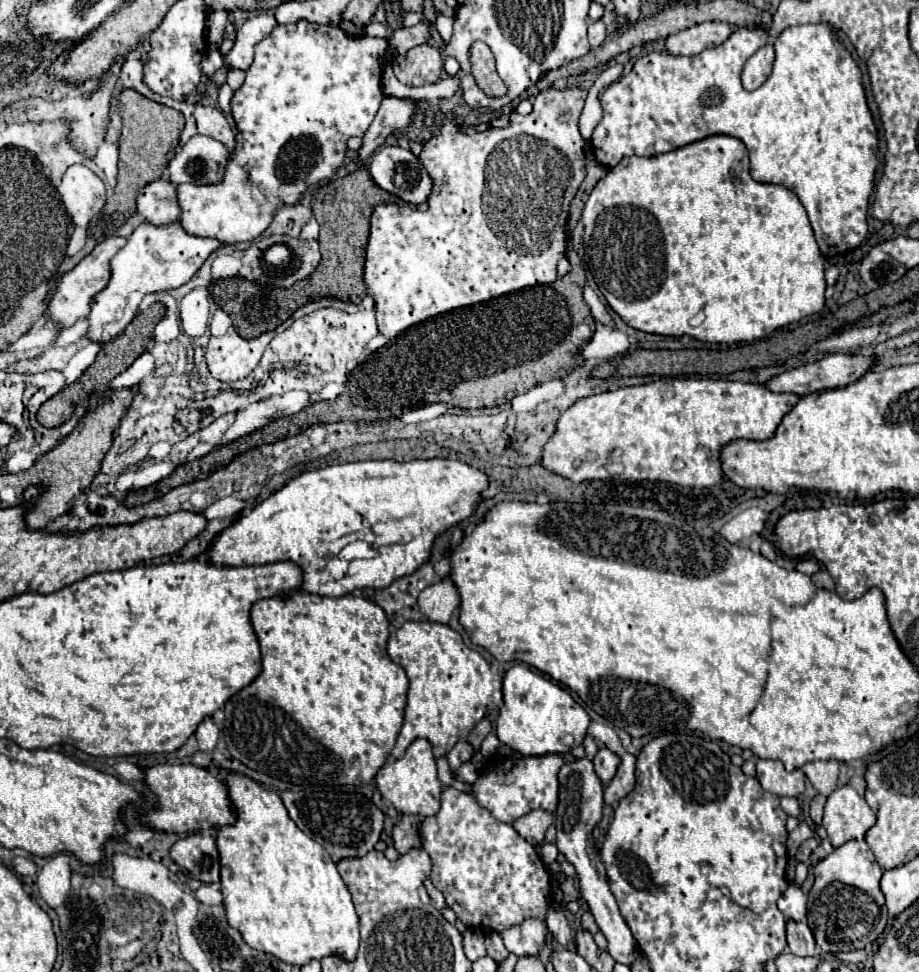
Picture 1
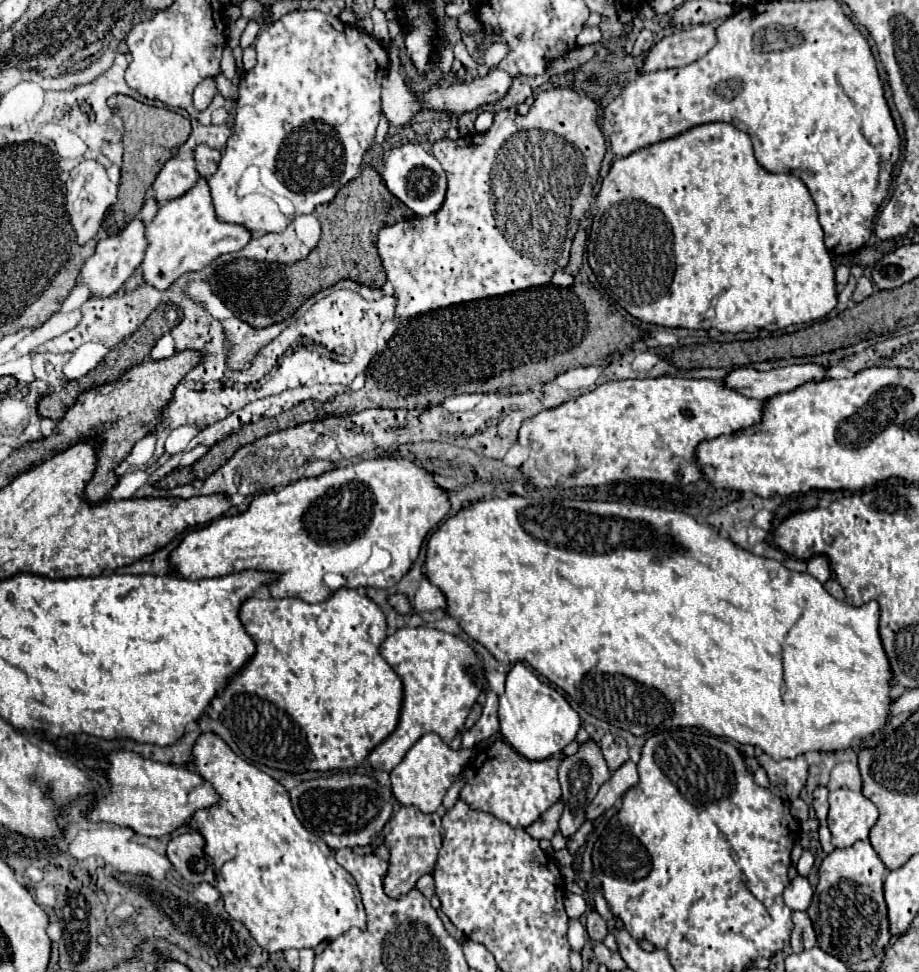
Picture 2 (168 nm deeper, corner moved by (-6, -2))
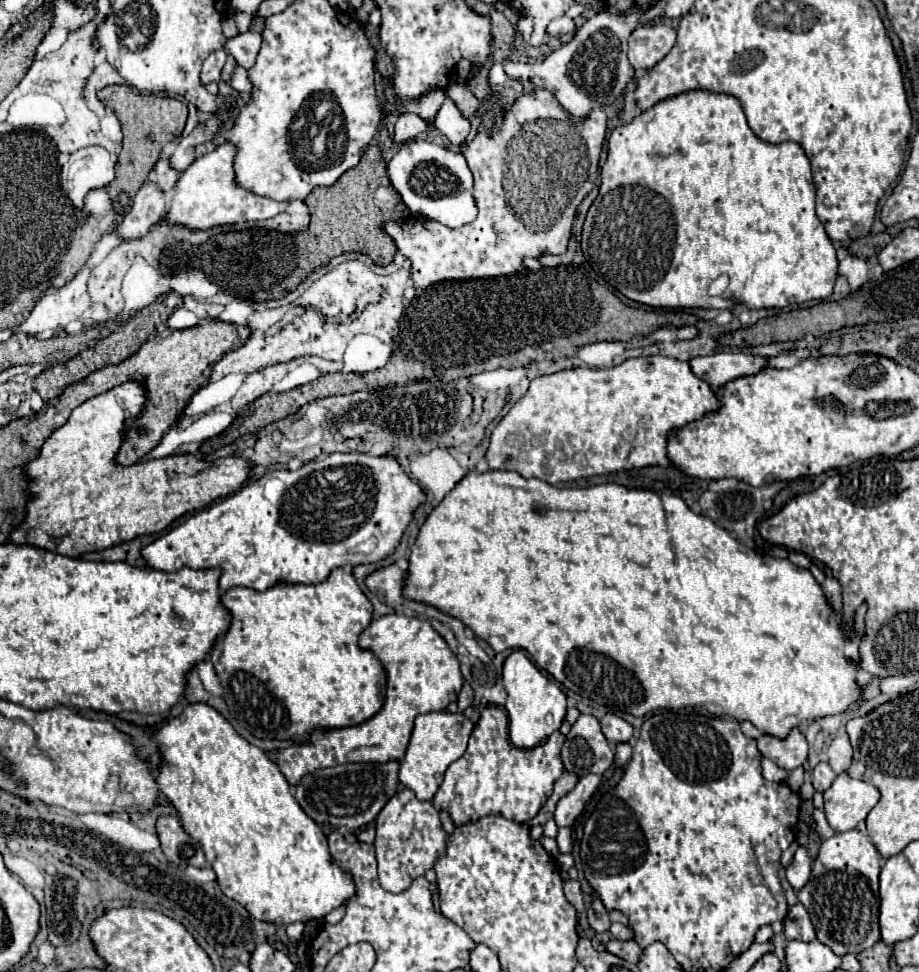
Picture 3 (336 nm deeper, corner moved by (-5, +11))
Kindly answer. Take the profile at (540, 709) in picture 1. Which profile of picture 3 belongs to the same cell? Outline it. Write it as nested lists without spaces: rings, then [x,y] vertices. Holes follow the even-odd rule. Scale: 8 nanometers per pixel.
[[[515,650],[507,656],[503,664],[503,686],[507,690],[507,704],[504,707],[509,714],[509,738],[517,748],[535,748],[559,730],[567,714],[567,698],[555,682],[551,682],[549,676],[545,676],[527,658],[523,650]]]

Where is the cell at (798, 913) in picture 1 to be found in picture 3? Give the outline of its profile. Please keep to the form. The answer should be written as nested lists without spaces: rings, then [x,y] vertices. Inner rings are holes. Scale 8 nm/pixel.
[[[799,846],[791,864],[787,866],[787,882],[793,886],[795,892],[799,892],[807,884],[809,876],[811,876],[811,860],[807,856],[807,850]]]

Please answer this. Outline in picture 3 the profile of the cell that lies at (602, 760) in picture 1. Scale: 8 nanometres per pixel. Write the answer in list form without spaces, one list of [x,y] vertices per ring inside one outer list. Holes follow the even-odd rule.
[[[607,714],[601,720],[601,730],[605,734],[605,738],[611,744],[619,744],[619,742],[629,742],[629,738],[633,736],[633,728],[619,716],[615,714]]]

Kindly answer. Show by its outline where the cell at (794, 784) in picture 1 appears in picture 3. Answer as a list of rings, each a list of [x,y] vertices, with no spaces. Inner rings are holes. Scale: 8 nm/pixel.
[[[797,728],[791,730],[791,734],[785,740],[763,734],[757,740],[757,748],[765,758],[773,760],[779,768],[783,768],[787,772],[791,772],[807,762],[807,740]]]

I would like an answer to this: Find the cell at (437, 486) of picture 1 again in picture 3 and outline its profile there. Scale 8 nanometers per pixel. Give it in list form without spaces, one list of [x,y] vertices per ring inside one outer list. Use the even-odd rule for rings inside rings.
[[[351,452],[351,454],[329,454],[321,460],[311,460],[303,464],[299,470],[275,470],[267,472],[263,478],[247,484],[239,492],[231,494],[223,502],[213,504],[189,520],[181,522],[167,534],[159,536],[153,544],[143,548],[143,558],[155,570],[173,572],[177,570],[177,558],[183,566],[201,570],[201,568],[223,568],[221,590],[233,586],[245,586],[255,590],[267,590],[277,584],[321,584],[329,578],[333,568],[341,568],[349,564],[347,552],[365,542],[371,536],[377,536],[379,544],[373,554],[367,558],[351,558],[351,566],[355,564],[373,564],[389,558],[399,546],[401,536],[405,534],[415,510],[423,506],[427,500],[423,488],[405,474],[401,464],[391,458],[373,458],[369,454]],[[277,478],[285,484],[283,494],[277,504],[265,498],[265,482]]]

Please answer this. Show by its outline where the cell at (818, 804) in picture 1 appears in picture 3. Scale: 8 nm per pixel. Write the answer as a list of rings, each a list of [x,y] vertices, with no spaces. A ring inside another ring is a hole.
[[[825,762],[817,764],[817,766],[813,768],[813,786],[815,786],[815,790],[817,790],[817,792],[825,792],[825,790],[833,784],[835,776],[837,776],[837,774],[831,770],[829,764],[825,764]]]

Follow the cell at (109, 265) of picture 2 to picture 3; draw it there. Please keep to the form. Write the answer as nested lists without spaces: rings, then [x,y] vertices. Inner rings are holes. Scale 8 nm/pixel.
[[[153,182],[145,184],[133,198],[133,206],[129,214],[123,218],[123,222],[113,232],[123,242],[143,238],[151,230],[151,226],[161,218],[163,210],[165,210],[163,192]]]

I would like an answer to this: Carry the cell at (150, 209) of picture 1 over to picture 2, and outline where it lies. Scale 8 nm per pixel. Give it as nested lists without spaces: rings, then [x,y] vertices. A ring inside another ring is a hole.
[[[190,155],[188,159],[178,159],[172,157],[164,163],[162,171],[158,173],[154,181],[154,197],[158,203],[164,203],[168,199],[176,199],[184,195],[196,181],[198,181],[198,171],[196,171],[196,161]]]

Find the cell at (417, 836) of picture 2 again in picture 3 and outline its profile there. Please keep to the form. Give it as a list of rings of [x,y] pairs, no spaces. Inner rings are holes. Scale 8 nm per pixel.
[[[411,790],[397,792],[379,812],[377,816],[377,864],[379,864],[379,882],[385,890],[397,894],[407,890],[407,886],[417,878],[423,876],[447,846],[447,834],[441,826],[439,812],[433,802],[421,802],[415,798]]]

